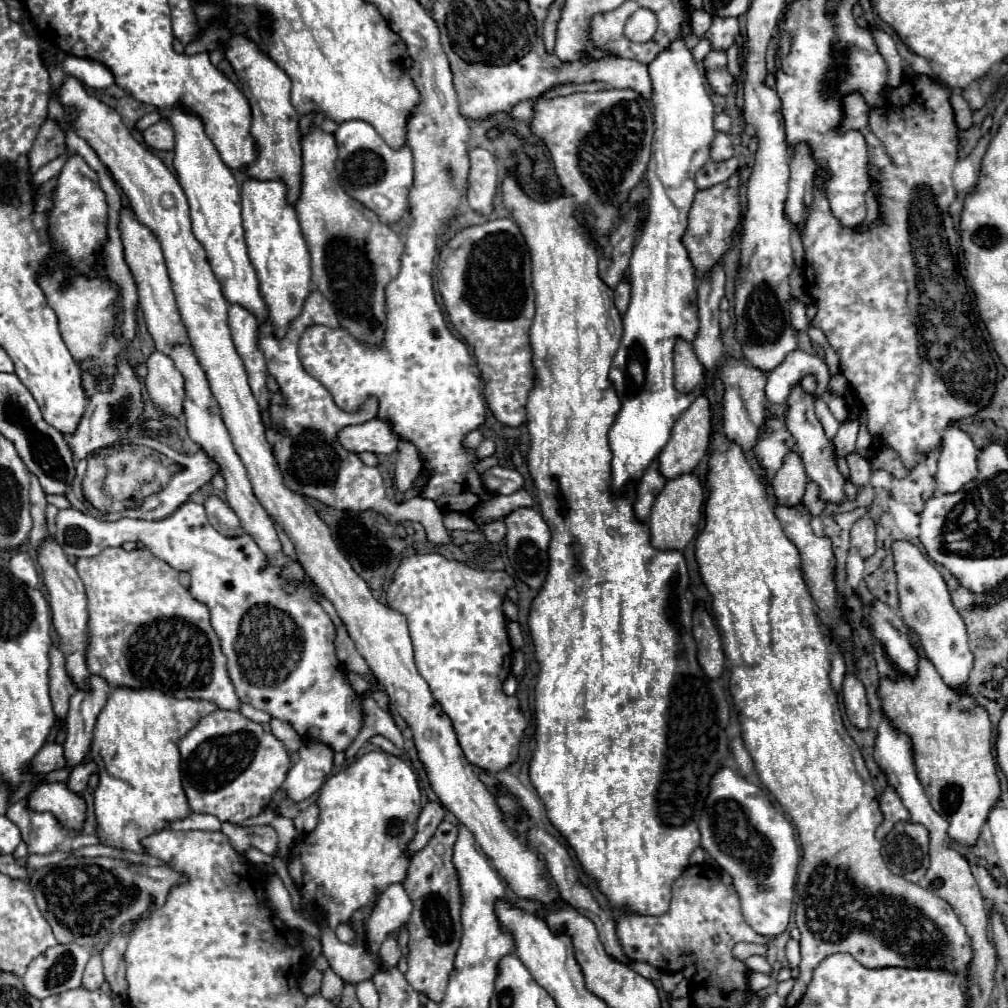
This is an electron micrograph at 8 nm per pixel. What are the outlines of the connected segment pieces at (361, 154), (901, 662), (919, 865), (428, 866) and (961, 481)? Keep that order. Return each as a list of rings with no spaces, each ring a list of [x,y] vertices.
[[[345,121],[335,131],[335,141],[339,147],[337,157],[337,173],[339,183],[351,197],[359,203],[367,205],[373,213],[377,213],[379,221],[391,225],[403,219],[409,213],[407,197],[413,185],[413,157],[411,149],[403,147],[399,151],[391,149],[377,131],[365,121]]]
[[[875,601],[871,609],[867,609],[865,621],[863,621],[875,637],[881,641],[885,653],[891,657],[891,661],[905,673],[915,675],[917,669],[917,653],[911,645],[911,631],[901,619],[897,609],[887,607],[881,601]]]
[[[899,821],[883,839],[887,867],[917,883],[929,867],[929,831],[913,821]]]
[[[443,821],[437,827],[435,835],[429,839],[429,843],[411,855],[407,879],[403,881],[403,887],[413,903],[413,913],[407,923],[409,969],[405,973],[405,979],[415,991],[427,993],[429,999],[437,1003],[445,995],[447,979],[453,969],[453,959],[459,947],[459,937],[461,937],[463,895],[459,887],[457,869],[453,865],[453,847],[455,847],[457,835],[459,835],[459,825]]]
[[[949,425],[943,433],[941,453],[937,461],[937,489],[941,493],[955,493],[977,473],[977,447],[973,439],[959,429]]]

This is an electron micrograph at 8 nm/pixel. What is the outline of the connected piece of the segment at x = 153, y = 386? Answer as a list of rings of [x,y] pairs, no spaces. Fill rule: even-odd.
[[[155,351],[147,359],[149,373],[145,377],[147,393],[155,405],[157,411],[179,417],[183,413],[183,401],[185,401],[185,389],[183,389],[183,375],[175,369],[173,361],[161,353]]]

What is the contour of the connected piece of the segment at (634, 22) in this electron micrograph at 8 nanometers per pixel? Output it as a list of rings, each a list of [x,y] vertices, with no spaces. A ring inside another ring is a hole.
[[[649,9],[635,11],[627,21],[627,39],[631,41],[649,41],[655,35],[657,19]]]

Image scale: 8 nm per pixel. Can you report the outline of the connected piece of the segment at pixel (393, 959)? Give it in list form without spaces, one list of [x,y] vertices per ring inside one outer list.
[[[391,935],[391,937],[387,937],[387,939],[383,941],[381,951],[379,951],[379,959],[381,959],[381,965],[383,965],[385,969],[391,969],[391,967],[395,967],[395,965],[399,963],[399,959],[401,959],[401,949],[399,949],[399,945],[397,945],[397,937],[395,937],[395,935]]]

